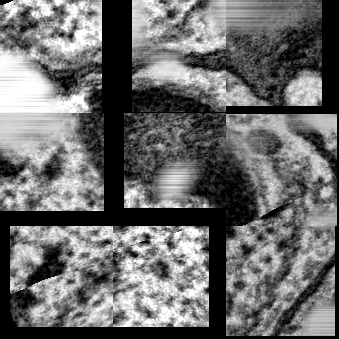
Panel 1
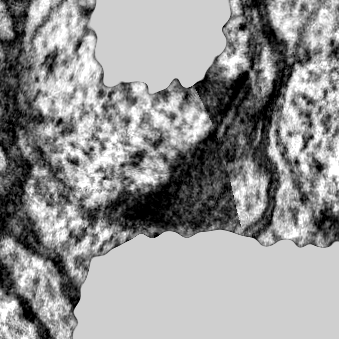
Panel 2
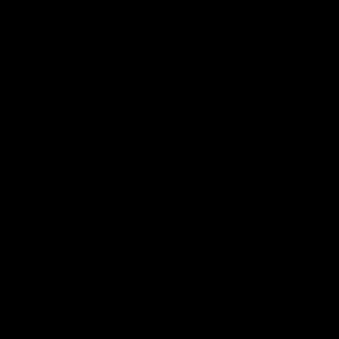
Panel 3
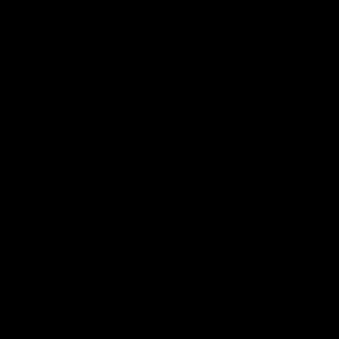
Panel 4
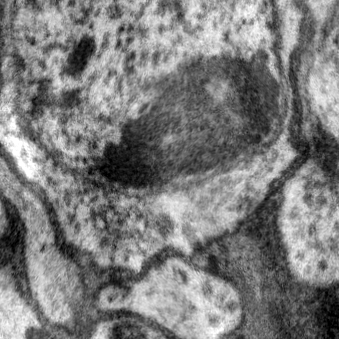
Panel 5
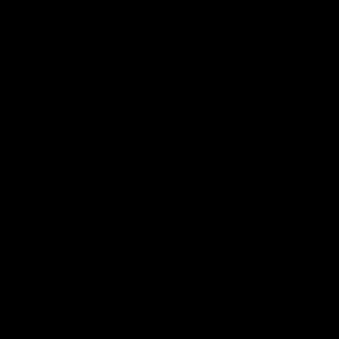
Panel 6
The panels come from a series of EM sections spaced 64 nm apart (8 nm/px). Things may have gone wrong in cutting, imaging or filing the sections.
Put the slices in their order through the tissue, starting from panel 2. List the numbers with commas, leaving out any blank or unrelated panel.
2, 5, 1

